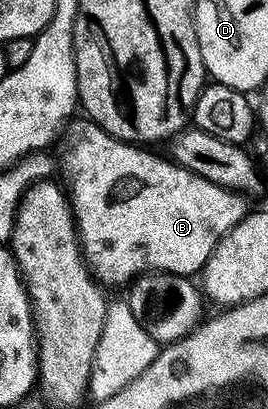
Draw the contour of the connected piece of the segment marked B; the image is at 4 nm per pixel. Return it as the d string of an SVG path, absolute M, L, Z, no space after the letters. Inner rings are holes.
M88 117L79 118L70 121L60 135L59 174L65 177L69 205L73 208L77 236L81 239L81 253L94 278L105 288L125 288L138 274L196 275L205 266L219 239L245 217L246 199L236 190L203 180L203 176L178 166L168 157L152 154L149 151L152 149L111 137Z

